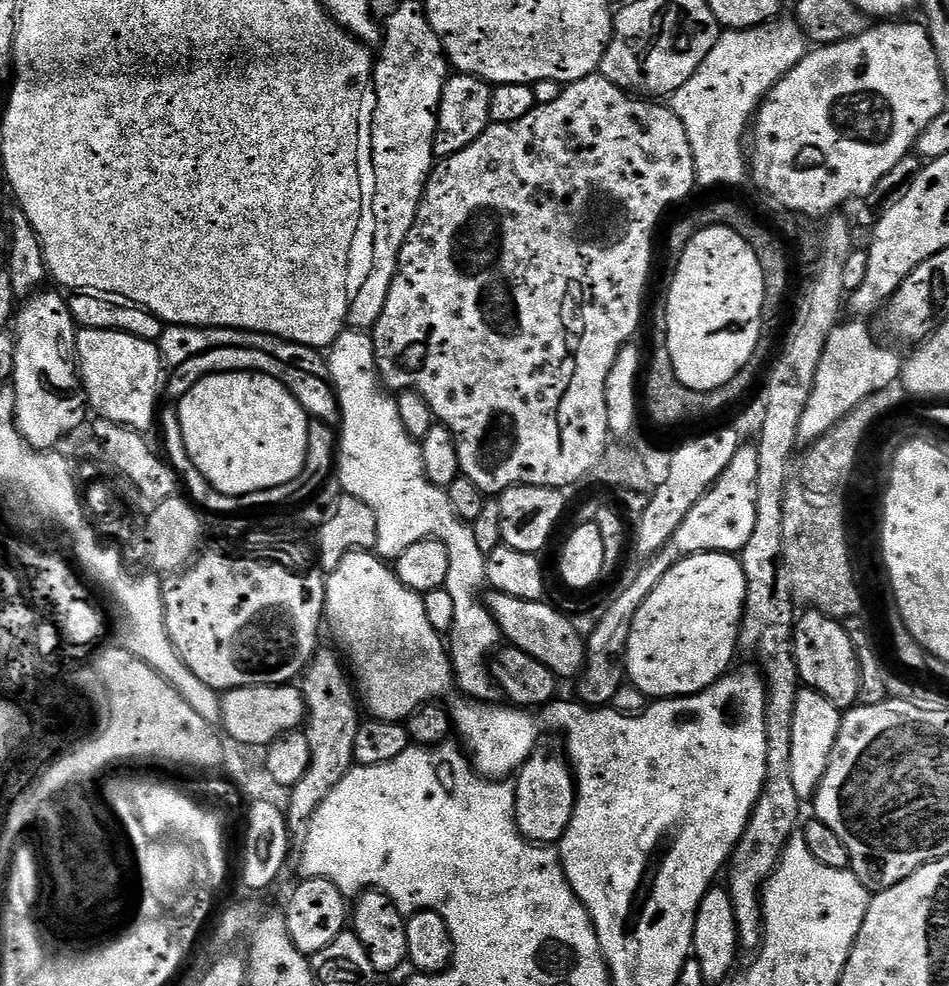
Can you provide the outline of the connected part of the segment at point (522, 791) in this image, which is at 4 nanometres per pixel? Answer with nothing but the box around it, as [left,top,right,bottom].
[514,747,576,846]

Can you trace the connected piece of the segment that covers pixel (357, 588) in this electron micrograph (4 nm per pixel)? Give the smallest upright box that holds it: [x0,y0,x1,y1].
[326,550,454,722]

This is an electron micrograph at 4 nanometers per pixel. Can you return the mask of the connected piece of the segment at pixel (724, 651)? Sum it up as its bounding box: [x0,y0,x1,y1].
[627,552,748,698]

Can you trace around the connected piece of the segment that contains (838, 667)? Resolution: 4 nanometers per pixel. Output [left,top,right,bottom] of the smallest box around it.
[792,611,861,710]

